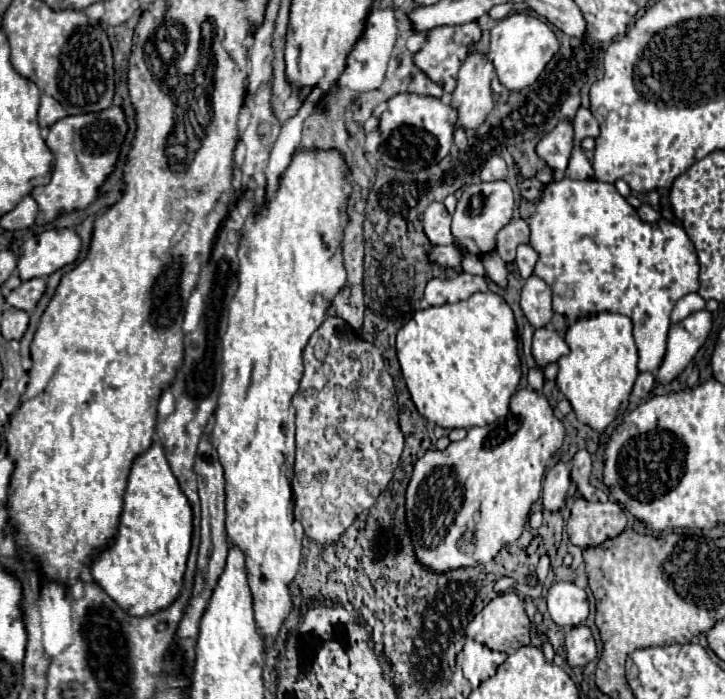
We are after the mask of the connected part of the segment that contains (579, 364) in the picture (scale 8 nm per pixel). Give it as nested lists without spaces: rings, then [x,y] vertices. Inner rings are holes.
[[[600,312],[596,316],[582,318],[568,328],[566,344],[570,348],[570,354],[558,358],[560,370],[558,370],[556,384],[560,392],[570,400],[576,418],[582,424],[588,424],[594,430],[604,430],[608,424],[612,424],[618,418],[620,412],[626,410],[632,386],[638,378],[638,348],[632,336],[632,320],[628,316],[610,314],[610,312]]]

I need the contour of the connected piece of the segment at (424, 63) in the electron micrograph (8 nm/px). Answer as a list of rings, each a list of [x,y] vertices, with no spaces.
[[[476,22],[472,24],[464,24],[464,26],[440,26],[434,28],[428,38],[426,38],[426,46],[416,52],[414,62],[416,66],[420,66],[422,72],[426,72],[436,84],[440,84],[444,88],[446,94],[452,94],[456,88],[456,76],[458,76],[458,68],[462,64],[462,60],[468,56],[470,52],[470,44],[480,40],[480,28]]]

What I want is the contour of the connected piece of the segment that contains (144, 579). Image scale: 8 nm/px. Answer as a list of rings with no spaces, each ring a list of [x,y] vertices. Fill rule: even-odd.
[[[154,442],[144,454],[140,454],[130,470],[128,488],[124,494],[124,508],[118,524],[118,532],[110,546],[94,554],[90,562],[92,578],[102,586],[102,590],[128,614],[132,616],[146,616],[154,614],[166,606],[170,606],[180,590],[182,590],[182,576],[186,570],[186,558],[190,552],[190,538],[192,538],[192,508],[184,492],[180,490],[176,476],[172,474],[168,460],[164,458],[164,448],[160,442]]]

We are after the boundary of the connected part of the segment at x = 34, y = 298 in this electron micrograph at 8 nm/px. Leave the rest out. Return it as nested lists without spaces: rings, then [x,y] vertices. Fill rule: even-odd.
[[[32,278],[32,280],[26,280],[22,282],[18,288],[14,288],[10,292],[10,296],[6,298],[6,302],[14,308],[20,308],[20,310],[26,310],[26,312],[32,312],[36,302],[40,300],[42,292],[46,288],[46,280],[44,278]]]

